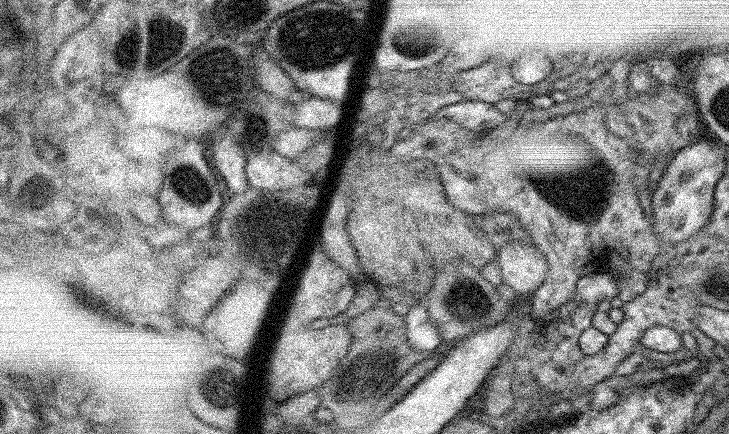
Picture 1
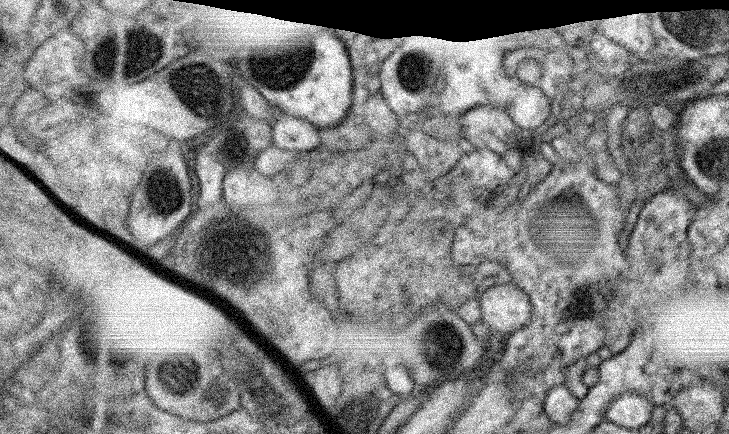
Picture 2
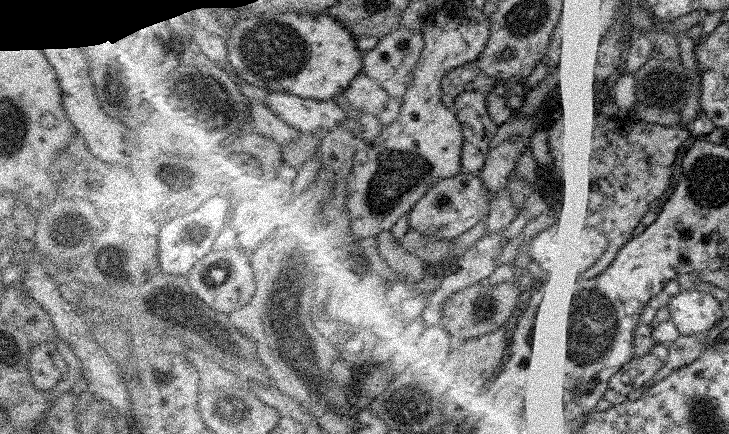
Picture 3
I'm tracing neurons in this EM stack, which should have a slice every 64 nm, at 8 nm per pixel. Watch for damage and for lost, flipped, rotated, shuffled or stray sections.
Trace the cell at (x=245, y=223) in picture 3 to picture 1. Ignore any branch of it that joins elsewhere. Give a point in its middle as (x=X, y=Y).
(x=233, y=162)

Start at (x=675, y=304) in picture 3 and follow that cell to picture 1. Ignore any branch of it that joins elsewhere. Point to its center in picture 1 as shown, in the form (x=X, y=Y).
(x=665, y=340)

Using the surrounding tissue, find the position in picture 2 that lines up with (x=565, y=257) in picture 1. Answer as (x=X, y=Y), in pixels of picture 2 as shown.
(x=548, y=299)

